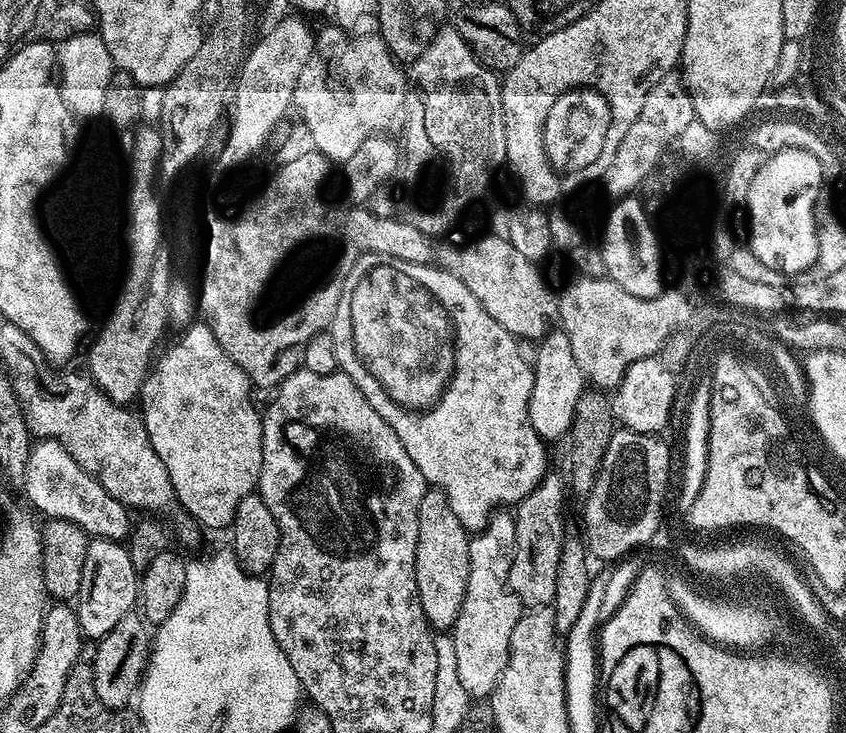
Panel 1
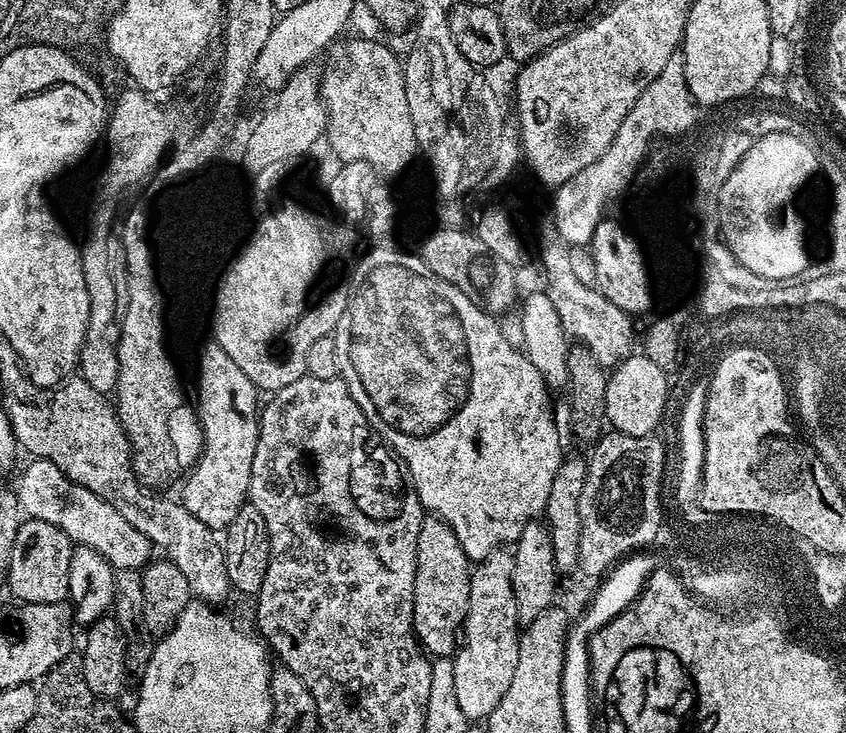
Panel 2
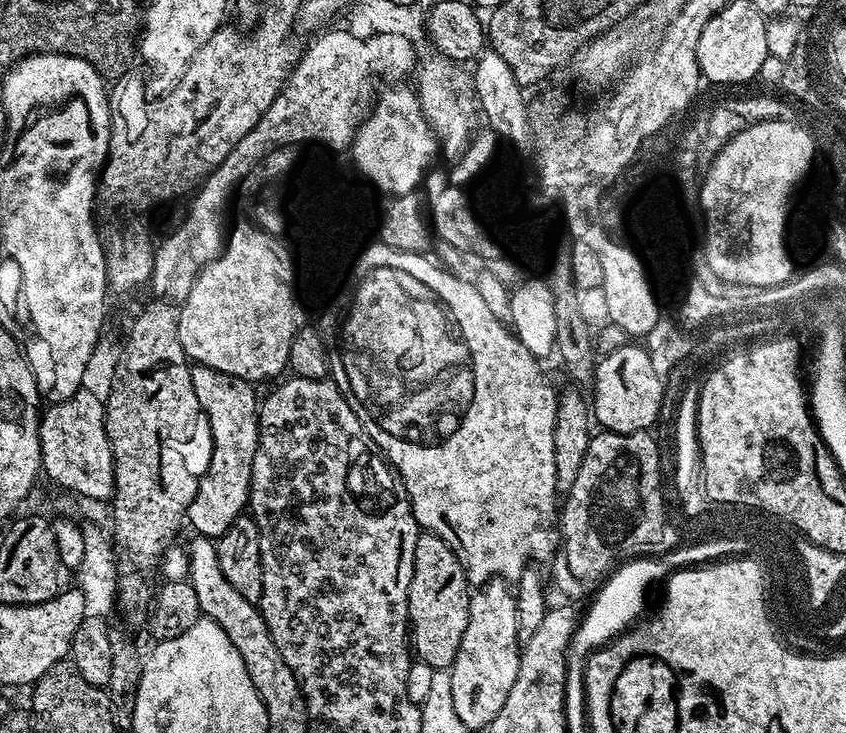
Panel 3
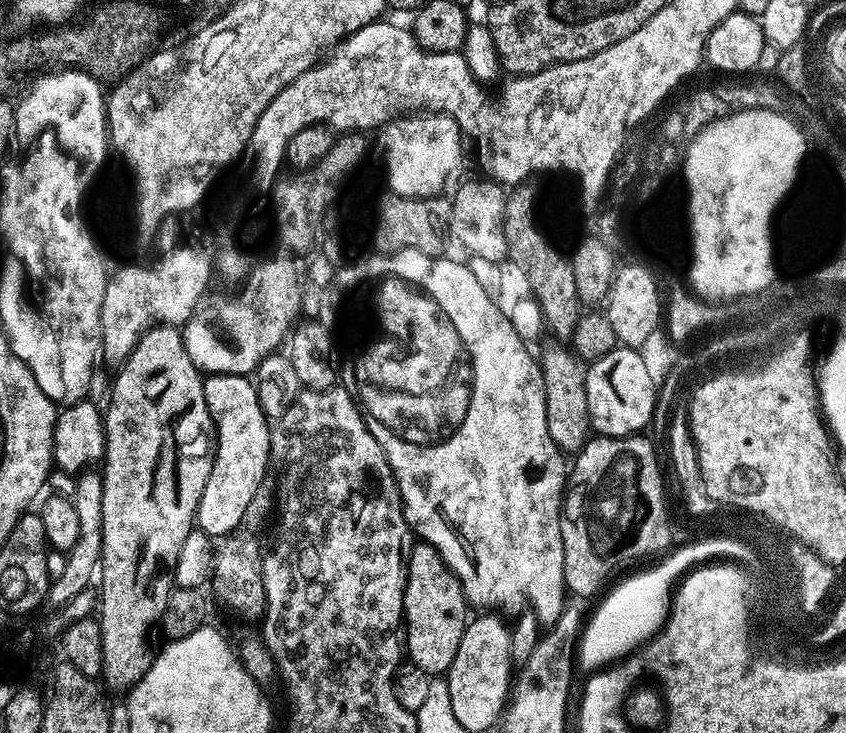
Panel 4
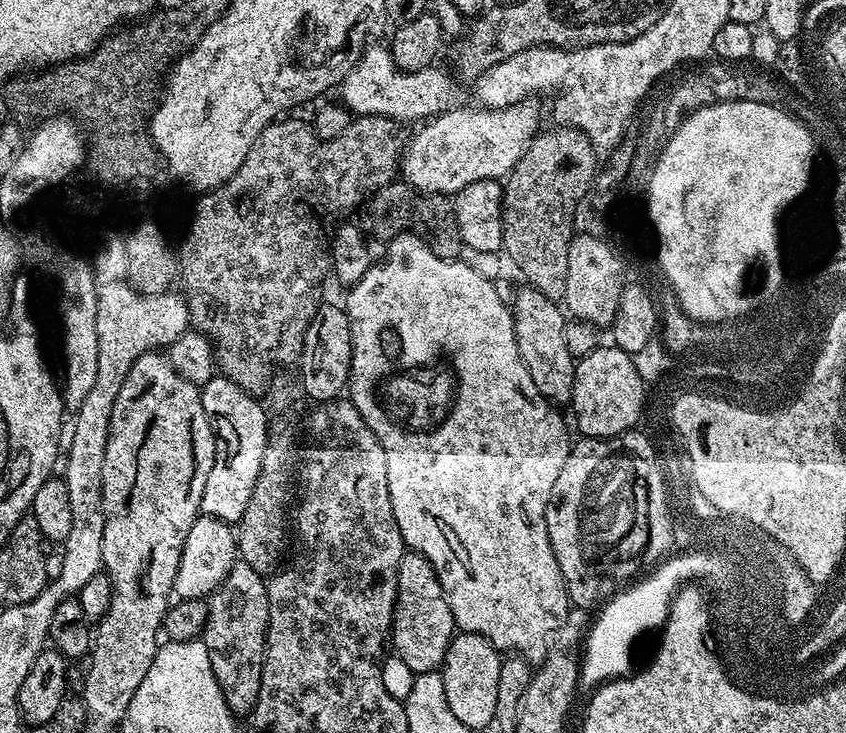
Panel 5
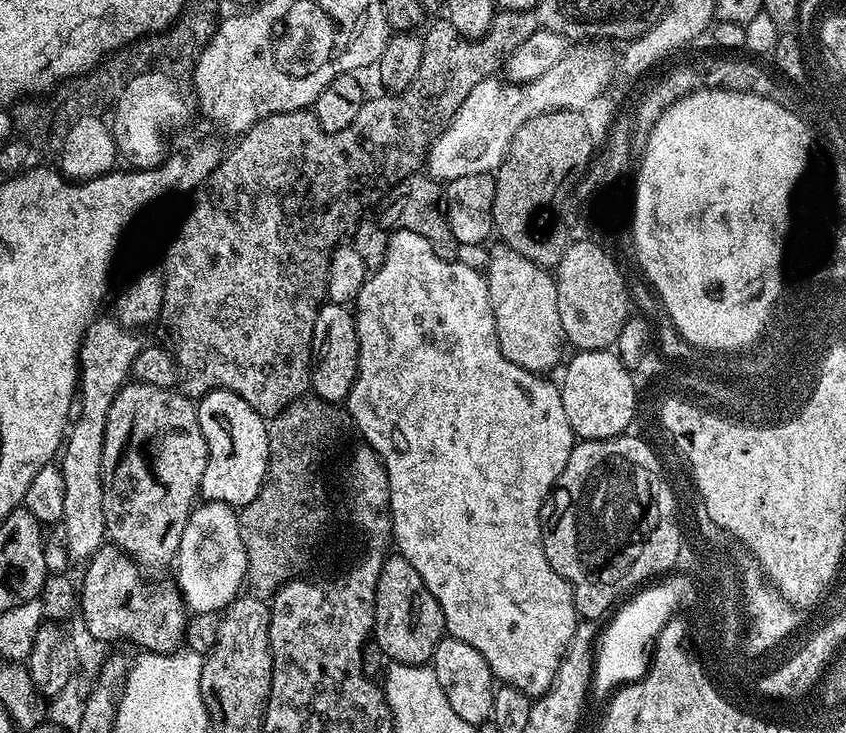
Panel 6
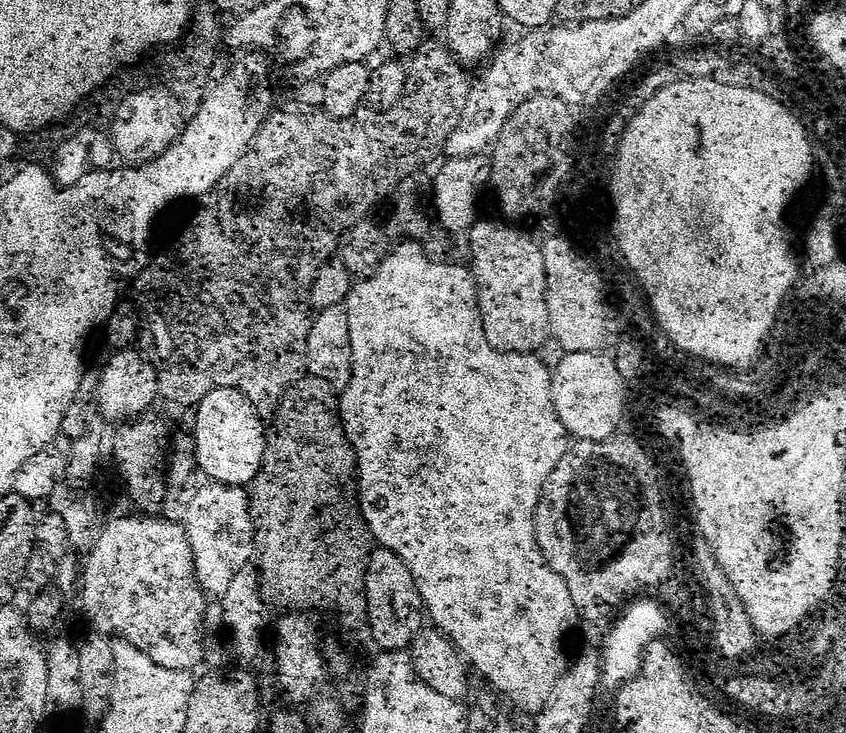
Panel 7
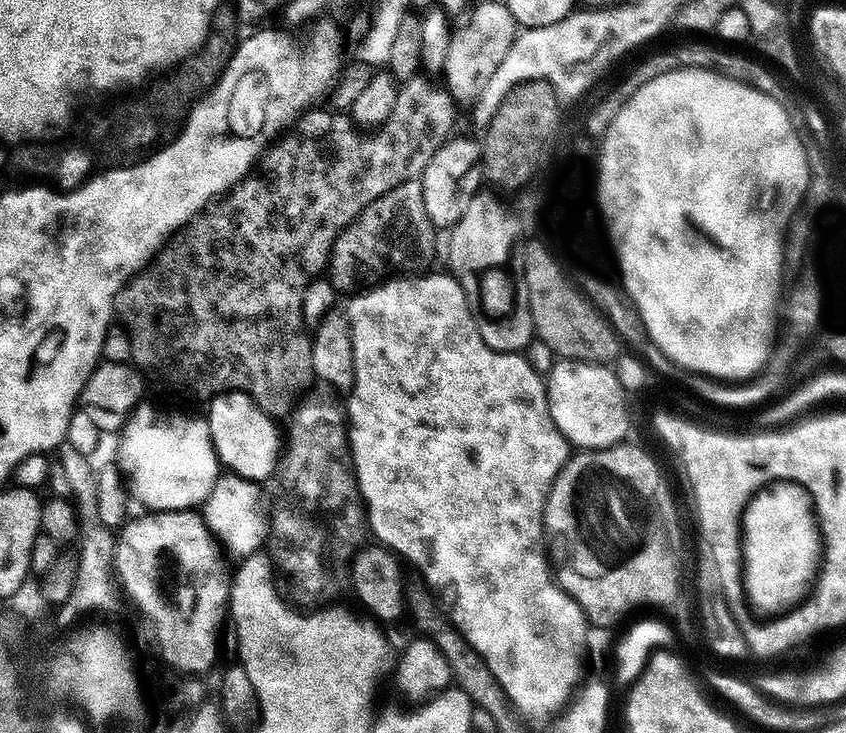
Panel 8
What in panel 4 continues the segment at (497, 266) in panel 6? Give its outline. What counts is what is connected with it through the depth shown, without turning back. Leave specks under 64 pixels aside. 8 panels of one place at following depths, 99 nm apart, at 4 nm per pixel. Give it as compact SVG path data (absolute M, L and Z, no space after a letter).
M556 347L560 348L548 348L538 356L546 394L546 426L561 452L575 454L589 439L592 427L586 406L586 364L567 347Z

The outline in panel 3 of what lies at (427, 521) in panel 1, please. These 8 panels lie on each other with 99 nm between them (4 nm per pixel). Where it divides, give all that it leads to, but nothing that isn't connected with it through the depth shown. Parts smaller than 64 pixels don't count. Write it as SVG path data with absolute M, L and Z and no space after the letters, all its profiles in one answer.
M421 531L414 546L414 566L408 591L410 644L419 663L421 660L429 664L432 670L451 669L462 634L466 634L469 599L470 585L454 550L450 550L438 534Z

